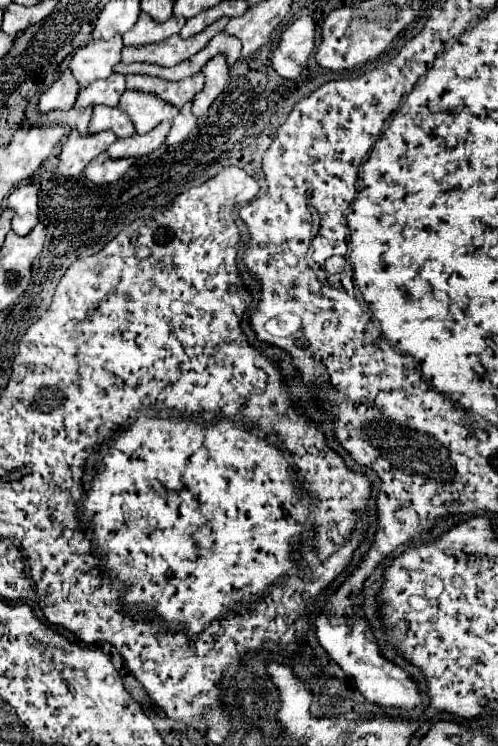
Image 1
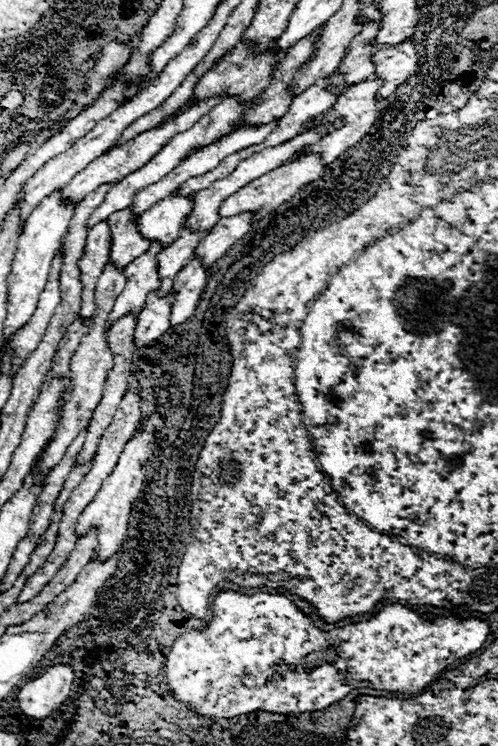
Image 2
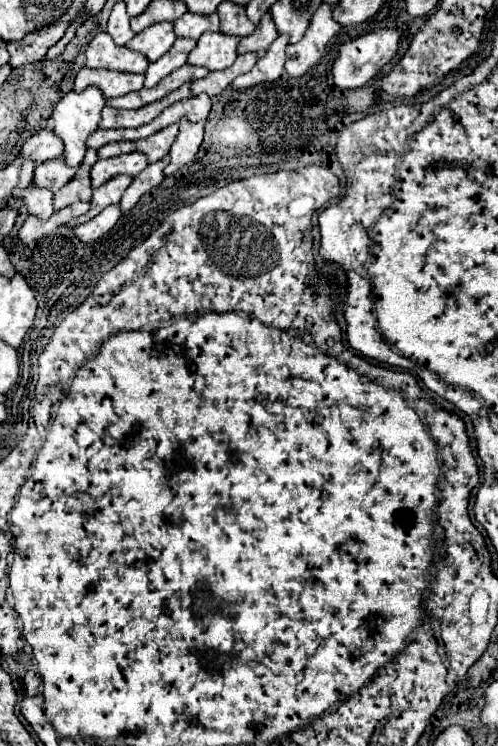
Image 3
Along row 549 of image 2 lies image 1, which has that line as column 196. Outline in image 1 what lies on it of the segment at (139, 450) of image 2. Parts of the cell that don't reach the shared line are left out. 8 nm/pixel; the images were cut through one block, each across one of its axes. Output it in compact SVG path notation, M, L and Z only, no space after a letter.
M214 56L202 70L206 84L204 90L194 98L192 102L192 114L196 118L204 116L210 108L210 104L218 98L218 94L224 90L226 80L228 80L228 66L226 66L226 58L224 56Z

